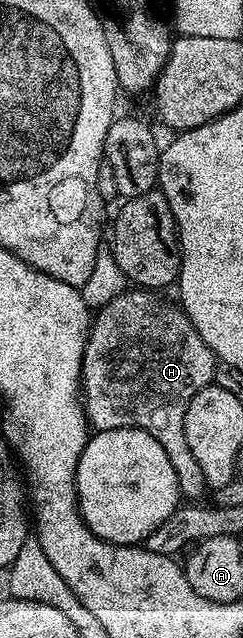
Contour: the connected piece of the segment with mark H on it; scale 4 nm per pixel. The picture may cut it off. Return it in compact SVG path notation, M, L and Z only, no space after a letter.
M129 288L124 293L117 296L114 300L110 300L105 306L99 307L95 311L94 317L91 319L88 327L88 338L84 342L84 355L80 361L80 388L82 391L82 401L84 403L84 415L88 418L89 427L93 431L97 430L113 430L114 428L138 428L142 432L150 432L150 436L154 436L154 440L158 440L158 444L162 444L162 449L166 452L166 456L170 456L170 464L174 464L174 472L178 476L178 484L180 485L180 493L185 499L200 500L206 487L204 485L204 477L202 470L198 468L198 462L194 460L194 456L190 456L190 446L186 444L186 432L184 431L184 417L186 416L186 408L190 404L190 400L201 388L209 385L213 381L212 373L218 367L218 359L213 354L212 349L202 340L202 336L198 336L198 332L194 328L194 324L184 313L179 305L171 306L168 302L163 302L160 296L153 291L143 288Z

